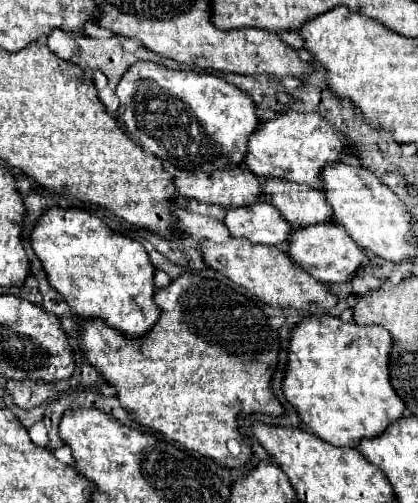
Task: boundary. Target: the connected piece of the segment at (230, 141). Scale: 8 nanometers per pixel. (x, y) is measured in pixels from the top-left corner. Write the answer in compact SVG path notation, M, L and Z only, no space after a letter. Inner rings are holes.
M137 61L137 65L131 65L125 77L121 77L115 93L119 97L117 119L125 125L127 133L145 151L173 163L173 167L183 171L211 173L217 169L233 169L241 165L247 153L247 137L259 123L251 97L235 85L227 83L225 77L209 71L183 71L169 69L153 61Z

